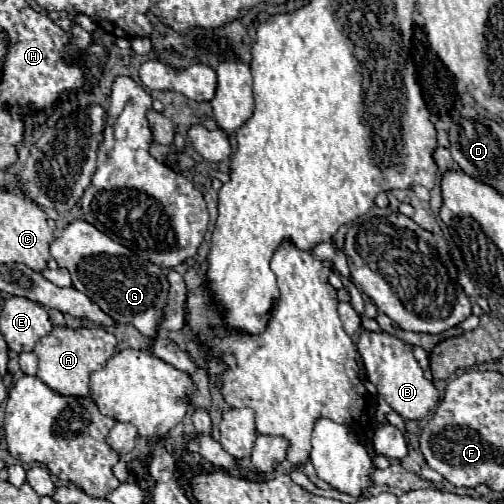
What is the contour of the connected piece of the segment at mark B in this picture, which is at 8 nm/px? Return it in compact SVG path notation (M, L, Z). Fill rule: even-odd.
M363 330L357 342L357 352L361 354L369 382L375 384L377 392L385 398L385 402L405 420L421 420L429 414L431 408L437 406L439 392L435 390L433 382L423 376L423 370L413 358L413 348L409 344L387 332Z

